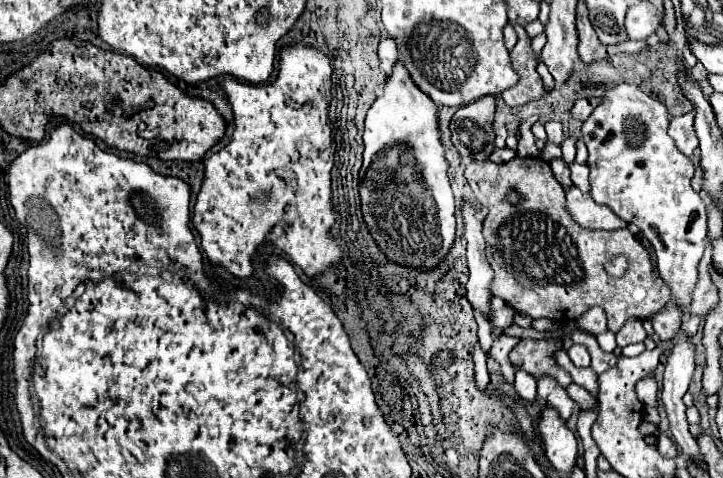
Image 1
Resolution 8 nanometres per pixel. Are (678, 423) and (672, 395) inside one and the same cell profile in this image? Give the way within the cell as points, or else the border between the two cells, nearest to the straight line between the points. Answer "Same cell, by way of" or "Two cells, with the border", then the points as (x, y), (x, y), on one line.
Same cell, by way of (679, 410)

